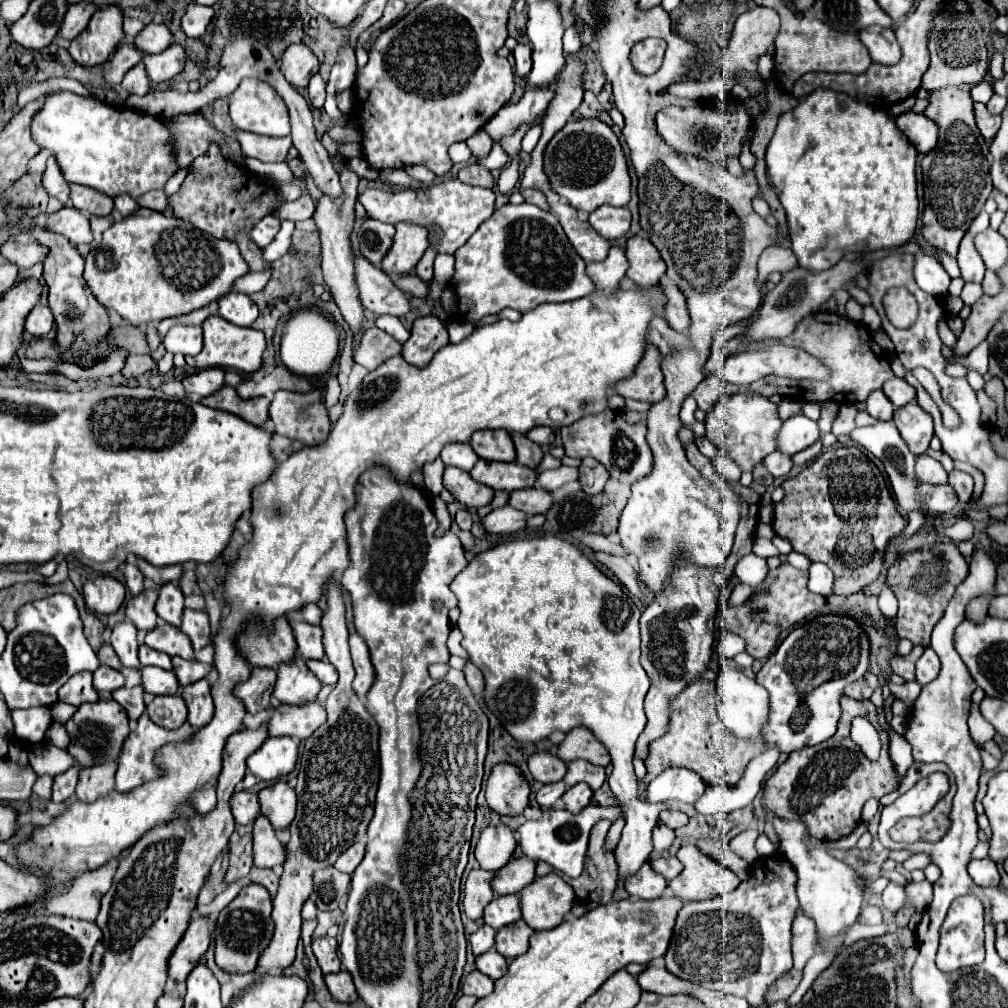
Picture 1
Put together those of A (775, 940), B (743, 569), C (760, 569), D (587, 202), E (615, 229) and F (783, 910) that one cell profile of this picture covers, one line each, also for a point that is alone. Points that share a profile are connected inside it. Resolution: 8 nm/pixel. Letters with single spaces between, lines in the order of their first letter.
A F
B C
D
E

